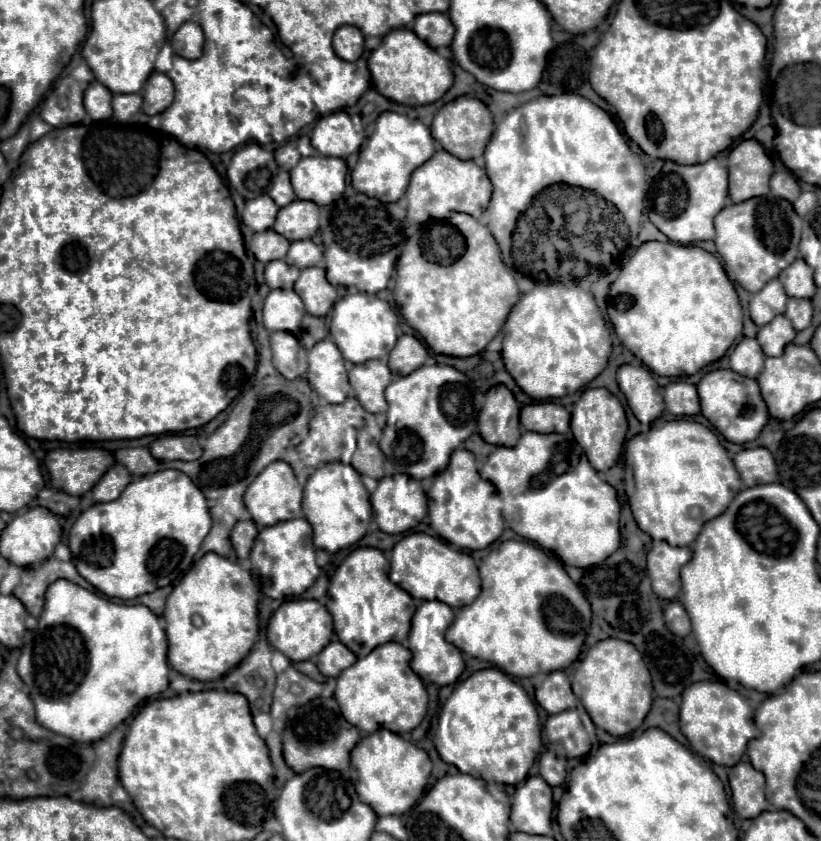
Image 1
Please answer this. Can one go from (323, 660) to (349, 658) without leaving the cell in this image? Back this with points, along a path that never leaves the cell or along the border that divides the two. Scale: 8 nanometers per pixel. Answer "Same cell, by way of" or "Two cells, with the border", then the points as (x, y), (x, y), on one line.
Same cell, by way of (336, 653)

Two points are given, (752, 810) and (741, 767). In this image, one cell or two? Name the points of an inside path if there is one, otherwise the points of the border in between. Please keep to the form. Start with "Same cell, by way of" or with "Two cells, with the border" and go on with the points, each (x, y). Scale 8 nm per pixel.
Same cell, by way of (752, 781)

